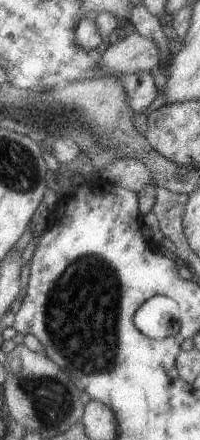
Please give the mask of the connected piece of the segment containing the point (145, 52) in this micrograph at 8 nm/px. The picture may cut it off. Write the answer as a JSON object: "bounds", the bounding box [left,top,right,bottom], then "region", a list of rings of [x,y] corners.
{"bounds":[101,32,159,77],"region":[[[138,32],[122,35],[119,41],[102,48],[101,68],[114,77],[151,71],[159,66],[159,48],[156,43]]]}

